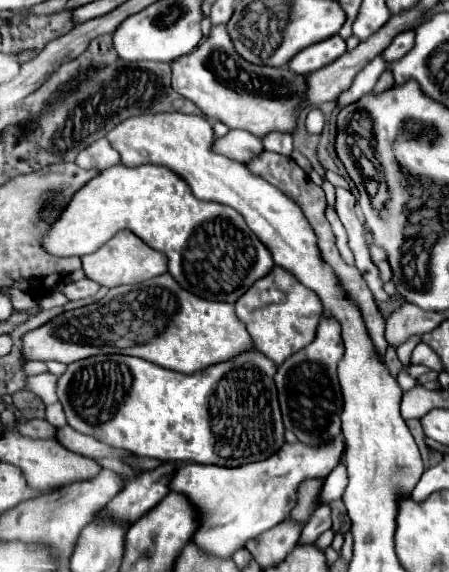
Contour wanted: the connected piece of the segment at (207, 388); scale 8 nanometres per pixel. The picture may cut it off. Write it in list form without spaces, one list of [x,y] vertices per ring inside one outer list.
[[[250,349],[244,351],[228,361],[210,365],[202,371],[196,371],[192,375],[184,375],[178,371],[168,371],[164,367],[158,367],[154,363],[148,363],[144,359],[138,357],[128,357],[128,355],[96,355],[96,357],[88,357],[76,363],[70,363],[66,373],[62,377],[58,377],[58,399],[64,407],[68,425],[84,435],[90,435],[94,439],[104,441],[110,447],[118,447],[118,449],[126,449],[130,453],[142,455],[142,457],[154,457],[158,461],[192,461],[192,463],[214,463],[214,465],[224,465],[224,467],[240,467],[246,463],[254,463],[254,461],[262,461],[266,457],[270,457],[272,453],[276,453],[282,445],[284,445],[284,425],[282,425],[282,415],[280,415],[280,407],[278,407],[278,395],[276,395],[276,385],[274,385],[274,375],[276,375],[276,365],[272,361],[268,361],[268,357],[264,357],[258,349]]]

